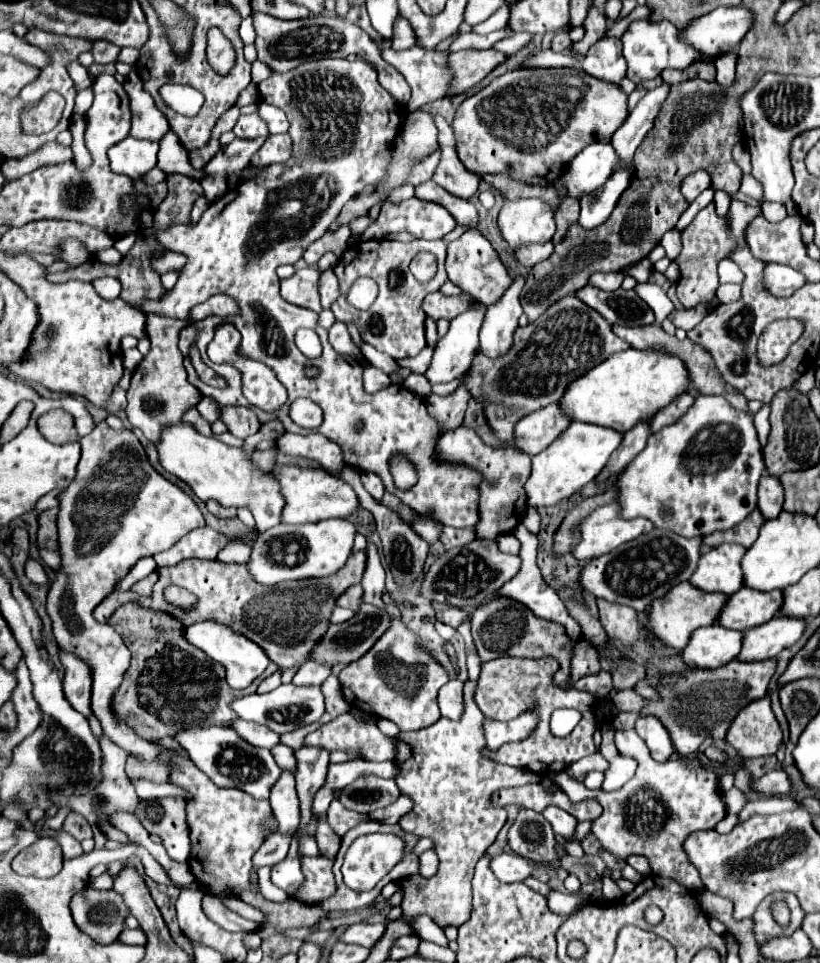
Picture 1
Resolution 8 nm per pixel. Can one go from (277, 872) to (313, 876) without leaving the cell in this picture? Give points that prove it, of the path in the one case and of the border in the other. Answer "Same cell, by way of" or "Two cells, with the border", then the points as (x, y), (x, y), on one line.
Two cells, with the border (292, 897), (292, 895), (295, 893), (295, 890), (299, 889), (299, 886), (302, 884), (303, 881), (303, 873), (300, 865), (301, 857)

